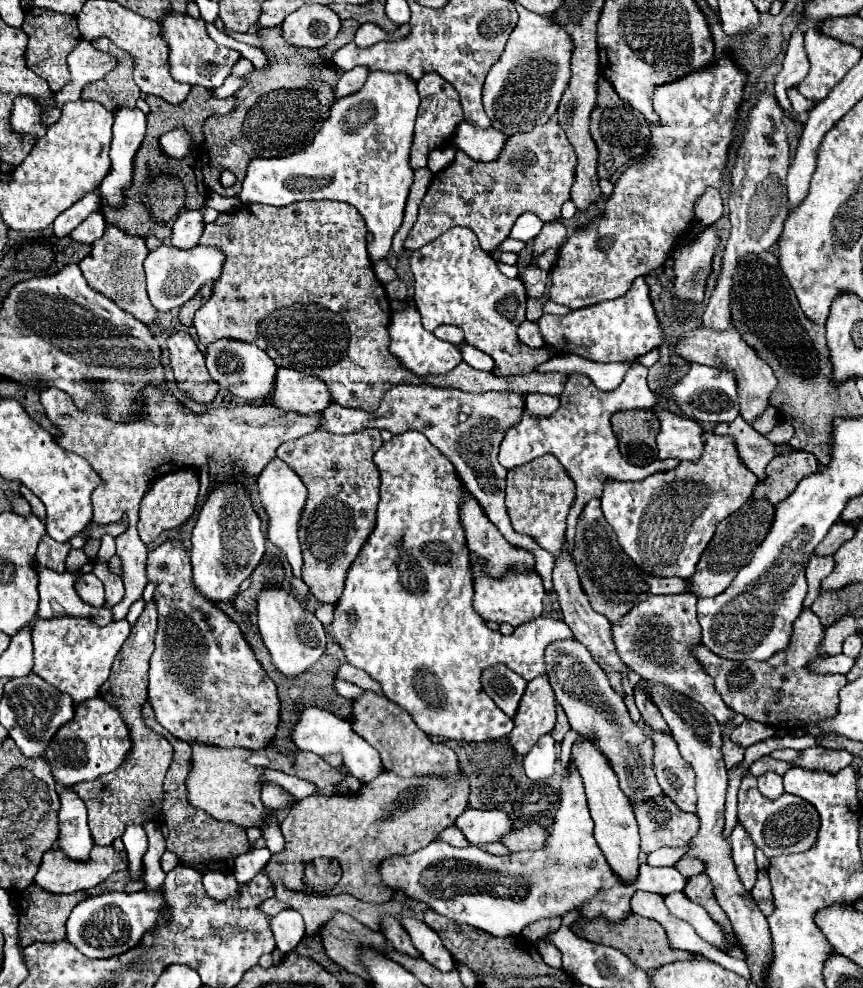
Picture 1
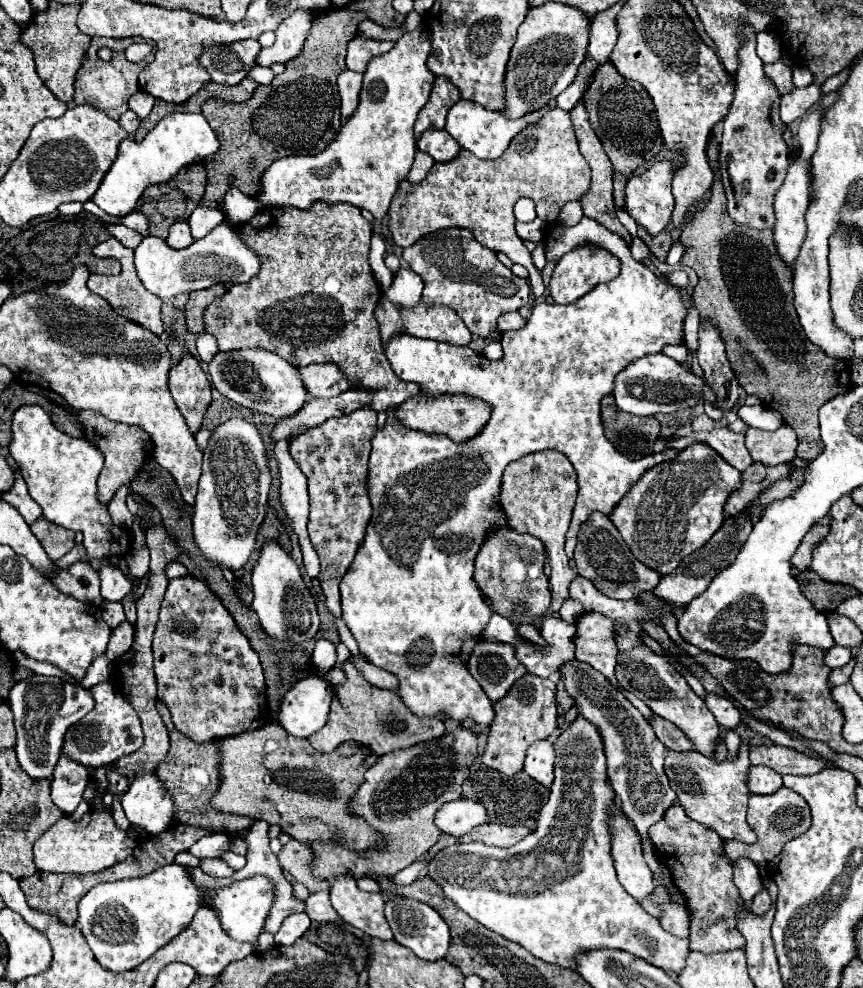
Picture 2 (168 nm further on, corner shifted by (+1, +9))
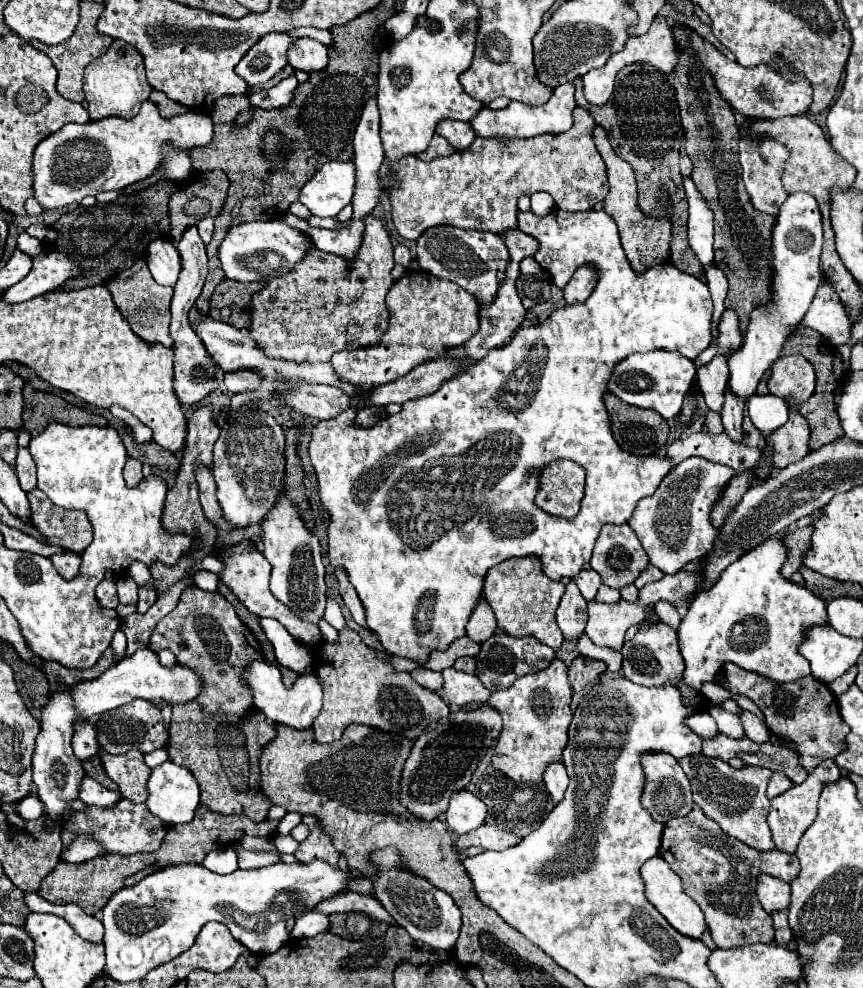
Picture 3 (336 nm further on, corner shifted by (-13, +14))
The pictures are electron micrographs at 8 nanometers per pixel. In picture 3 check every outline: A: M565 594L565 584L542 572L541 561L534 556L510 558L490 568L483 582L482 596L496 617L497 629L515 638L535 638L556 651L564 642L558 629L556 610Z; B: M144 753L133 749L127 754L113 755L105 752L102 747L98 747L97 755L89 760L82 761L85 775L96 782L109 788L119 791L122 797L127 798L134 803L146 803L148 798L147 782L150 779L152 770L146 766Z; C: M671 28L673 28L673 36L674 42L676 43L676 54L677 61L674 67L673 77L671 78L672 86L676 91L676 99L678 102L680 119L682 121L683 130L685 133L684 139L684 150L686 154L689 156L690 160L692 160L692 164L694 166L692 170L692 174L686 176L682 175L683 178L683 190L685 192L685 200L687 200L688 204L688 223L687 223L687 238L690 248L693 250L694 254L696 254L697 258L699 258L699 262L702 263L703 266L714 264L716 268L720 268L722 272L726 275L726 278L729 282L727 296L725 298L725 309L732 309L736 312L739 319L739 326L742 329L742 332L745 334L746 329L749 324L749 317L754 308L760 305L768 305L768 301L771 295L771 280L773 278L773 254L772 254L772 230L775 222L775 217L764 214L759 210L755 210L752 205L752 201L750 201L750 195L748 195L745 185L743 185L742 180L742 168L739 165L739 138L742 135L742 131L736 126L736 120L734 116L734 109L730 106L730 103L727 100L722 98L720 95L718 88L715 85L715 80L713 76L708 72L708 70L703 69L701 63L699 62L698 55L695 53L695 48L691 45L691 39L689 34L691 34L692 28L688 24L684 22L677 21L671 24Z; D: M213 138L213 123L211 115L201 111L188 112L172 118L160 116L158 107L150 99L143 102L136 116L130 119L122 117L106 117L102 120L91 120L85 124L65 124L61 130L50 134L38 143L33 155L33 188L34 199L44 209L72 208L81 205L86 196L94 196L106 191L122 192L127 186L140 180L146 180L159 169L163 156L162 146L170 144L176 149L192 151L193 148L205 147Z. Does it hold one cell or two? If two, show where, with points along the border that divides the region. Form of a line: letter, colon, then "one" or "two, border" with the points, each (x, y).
A: one
B: two, border (97, 754), (105, 774), (119, 790)
C: two, border (689, 175), (714, 216), (714, 233), (712, 237), (713, 262)
D: one

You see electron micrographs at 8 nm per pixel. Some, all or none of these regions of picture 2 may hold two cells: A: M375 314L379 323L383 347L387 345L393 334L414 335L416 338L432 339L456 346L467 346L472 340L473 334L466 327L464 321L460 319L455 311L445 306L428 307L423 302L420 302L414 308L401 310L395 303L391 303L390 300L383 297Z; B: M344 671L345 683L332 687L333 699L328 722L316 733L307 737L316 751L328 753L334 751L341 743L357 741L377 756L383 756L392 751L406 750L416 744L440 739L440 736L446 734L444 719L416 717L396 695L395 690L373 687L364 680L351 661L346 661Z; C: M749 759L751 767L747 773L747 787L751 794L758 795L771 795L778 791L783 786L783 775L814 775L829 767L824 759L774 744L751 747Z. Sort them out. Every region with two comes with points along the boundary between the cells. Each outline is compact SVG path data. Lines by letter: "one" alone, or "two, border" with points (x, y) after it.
A: one
B: one
C: two, border (751, 765), (767, 765), (781, 776)

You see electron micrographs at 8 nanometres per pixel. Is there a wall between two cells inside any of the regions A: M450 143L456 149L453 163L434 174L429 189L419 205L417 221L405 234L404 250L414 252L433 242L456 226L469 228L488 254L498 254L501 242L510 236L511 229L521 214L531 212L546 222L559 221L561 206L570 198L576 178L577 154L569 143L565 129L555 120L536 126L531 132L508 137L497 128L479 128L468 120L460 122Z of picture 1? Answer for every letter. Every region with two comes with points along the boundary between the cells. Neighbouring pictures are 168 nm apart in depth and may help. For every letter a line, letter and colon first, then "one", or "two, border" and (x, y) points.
A: two, border (508, 137), (498, 158), (488, 162), (477, 161), (460, 148), (456, 149)

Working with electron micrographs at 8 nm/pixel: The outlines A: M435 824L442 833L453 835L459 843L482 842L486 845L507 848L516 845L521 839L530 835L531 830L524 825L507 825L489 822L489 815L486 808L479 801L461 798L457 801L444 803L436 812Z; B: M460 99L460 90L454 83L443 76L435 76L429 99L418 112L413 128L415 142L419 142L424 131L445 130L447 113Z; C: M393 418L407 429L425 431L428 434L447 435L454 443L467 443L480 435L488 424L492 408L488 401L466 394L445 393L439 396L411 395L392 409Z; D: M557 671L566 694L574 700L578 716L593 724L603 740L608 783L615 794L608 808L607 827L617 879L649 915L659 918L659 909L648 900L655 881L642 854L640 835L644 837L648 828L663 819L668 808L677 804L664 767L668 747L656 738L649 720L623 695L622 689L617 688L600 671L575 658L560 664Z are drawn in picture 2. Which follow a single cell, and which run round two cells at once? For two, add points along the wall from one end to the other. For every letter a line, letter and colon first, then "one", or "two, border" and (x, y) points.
A: two, border (488, 822), (483, 822), (456, 838)
B: one
C: one
D: two, border (615, 798), (625, 816), (640, 834)

